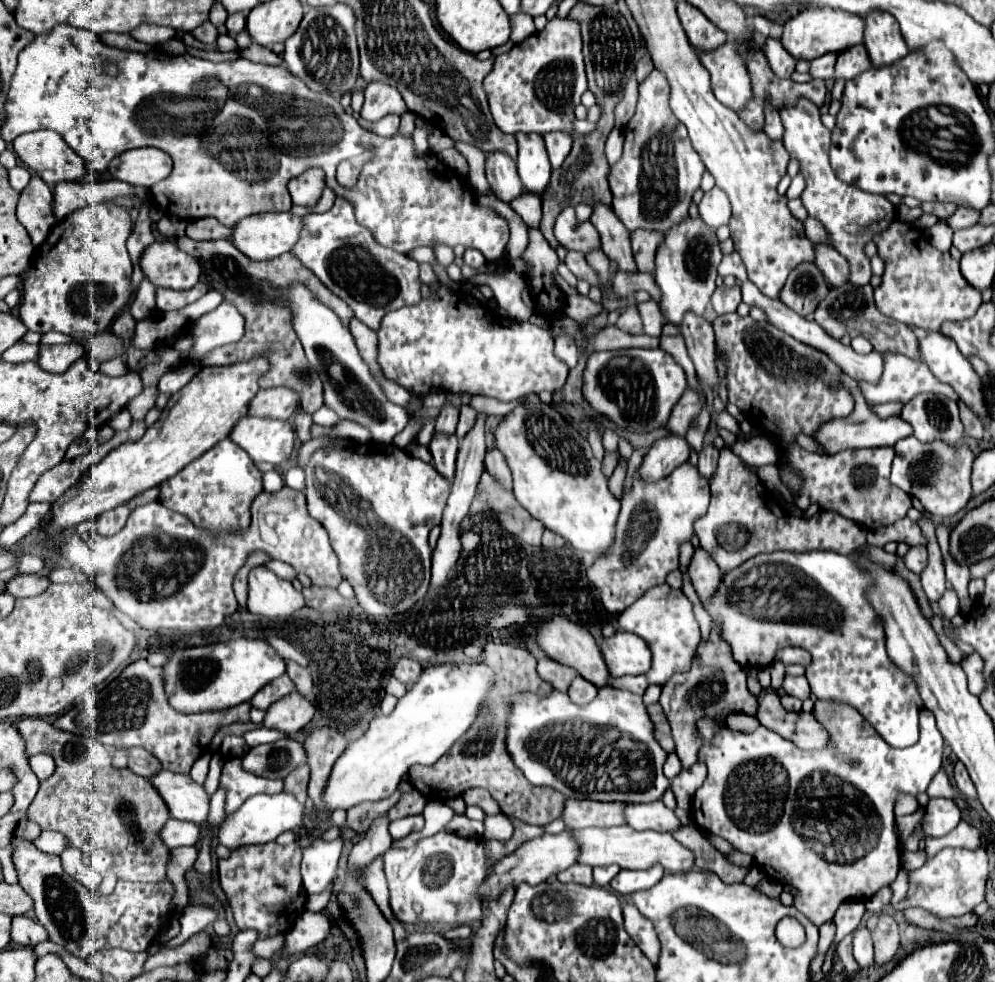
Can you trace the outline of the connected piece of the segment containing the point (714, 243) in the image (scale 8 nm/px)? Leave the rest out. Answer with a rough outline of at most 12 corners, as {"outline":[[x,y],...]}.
{"outline":[[687,215],[657,247],[661,313],[703,315],[721,261],[713,227]]}

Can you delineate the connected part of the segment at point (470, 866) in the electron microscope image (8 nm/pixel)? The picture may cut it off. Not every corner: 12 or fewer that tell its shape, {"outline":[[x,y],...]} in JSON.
{"outline":[[441,831],[383,859],[399,921],[481,921],[483,837]]}

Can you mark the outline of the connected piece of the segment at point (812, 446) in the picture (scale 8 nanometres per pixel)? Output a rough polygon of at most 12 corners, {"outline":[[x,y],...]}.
{"outline":[[799,434],[796,442],[809,452],[824,454],[810,436]]}

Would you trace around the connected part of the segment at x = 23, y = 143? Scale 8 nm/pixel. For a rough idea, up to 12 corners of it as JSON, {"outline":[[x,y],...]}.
{"outline":[[55,131],[23,133],[19,159],[45,183],[79,181],[79,155]]}

